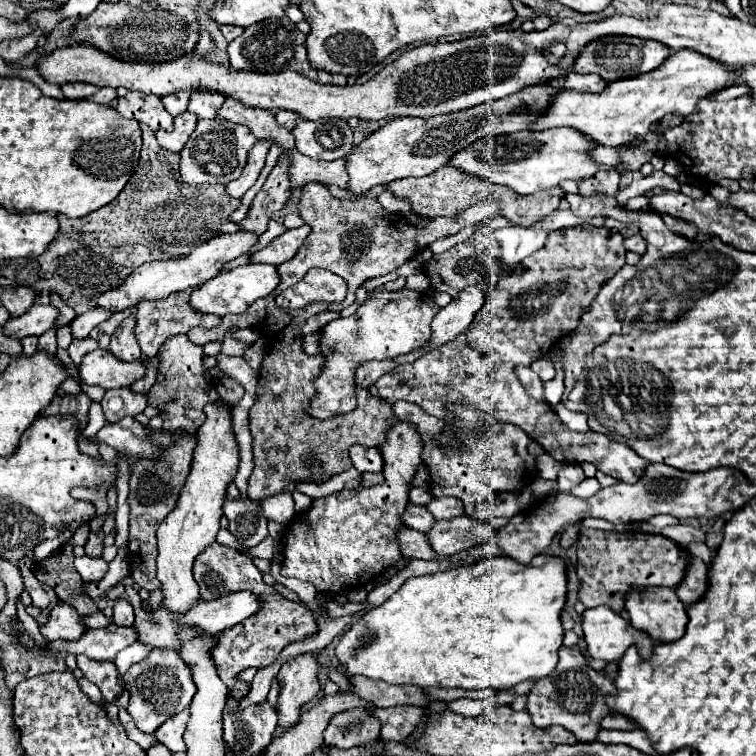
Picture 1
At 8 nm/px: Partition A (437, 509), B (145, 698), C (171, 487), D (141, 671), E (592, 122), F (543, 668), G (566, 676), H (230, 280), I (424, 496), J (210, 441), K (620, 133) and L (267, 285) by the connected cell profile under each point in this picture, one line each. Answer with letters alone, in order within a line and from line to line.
A
B D
C
E K
F
G
H L
I
J

